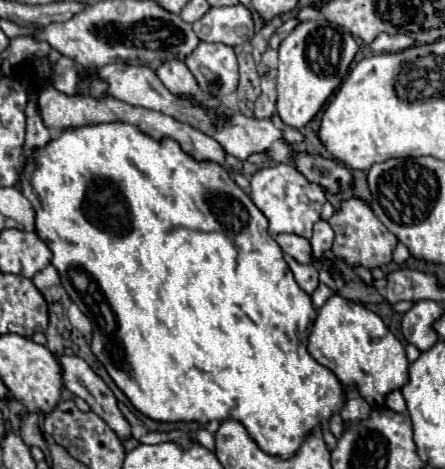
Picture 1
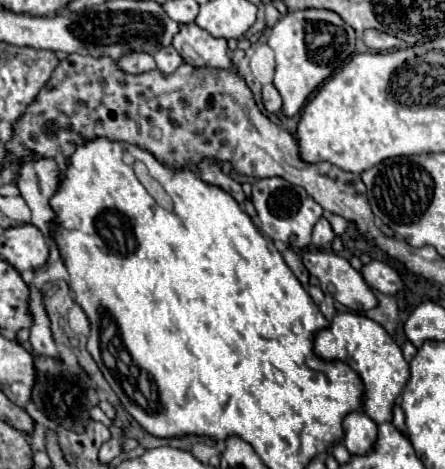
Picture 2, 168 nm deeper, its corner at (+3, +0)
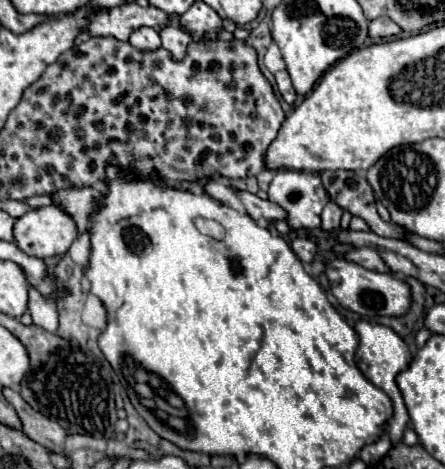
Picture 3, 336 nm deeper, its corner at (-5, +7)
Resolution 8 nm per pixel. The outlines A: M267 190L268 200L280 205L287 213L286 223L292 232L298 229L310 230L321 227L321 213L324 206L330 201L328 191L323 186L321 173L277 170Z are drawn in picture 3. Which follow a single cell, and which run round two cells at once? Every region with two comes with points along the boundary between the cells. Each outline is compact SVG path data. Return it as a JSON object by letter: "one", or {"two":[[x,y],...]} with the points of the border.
{"A":"one"}

